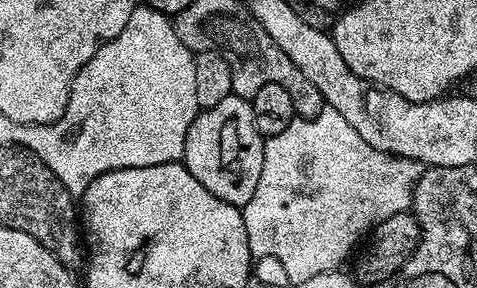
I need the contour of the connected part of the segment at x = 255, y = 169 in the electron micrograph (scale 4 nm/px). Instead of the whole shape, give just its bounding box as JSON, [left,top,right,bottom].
[184,94,264,205]

